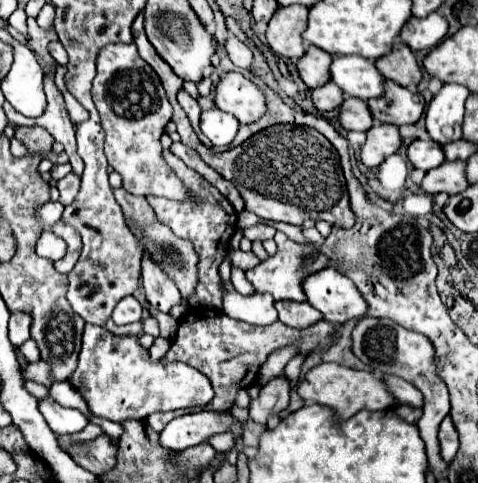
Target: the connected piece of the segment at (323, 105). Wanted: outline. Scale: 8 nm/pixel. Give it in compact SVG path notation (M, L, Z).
M327 82L325 86L319 86L311 92L313 96L313 104L319 112L327 112L327 110L333 110L337 106L341 106L343 102L343 92L335 86L335 82Z

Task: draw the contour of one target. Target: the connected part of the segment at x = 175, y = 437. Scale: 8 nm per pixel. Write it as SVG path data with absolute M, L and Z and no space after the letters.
M201 410L197 414L187 414L173 418L161 432L161 446L169 450L185 450L205 442L215 434L229 432L235 418L229 410Z

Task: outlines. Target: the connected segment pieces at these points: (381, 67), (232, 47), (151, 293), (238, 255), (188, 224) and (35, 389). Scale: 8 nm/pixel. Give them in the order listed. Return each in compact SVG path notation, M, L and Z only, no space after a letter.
M397 42L393 46L393 50L385 56L381 56L377 62L377 70L397 82L399 86L409 86L409 84L419 84L423 78L423 72L417 64L417 58L413 54L413 50L409 46L405 46L405 42Z
M231 36L231 38L227 40L225 50L227 50L227 54L229 54L229 58L233 60L235 66L239 66L239 68L243 68L243 70L249 70L249 68L251 68L251 64L253 64L253 52L251 52L251 48L249 48L245 42L241 42L237 36Z
M147 252L143 256L141 278L143 278L147 302L153 308L157 308L161 312L171 312L173 306L177 306L177 304L183 302L177 286L171 282L171 278L167 278L167 274L163 272L163 268L151 260L151 256Z
M235 250L235 252L231 252L231 262L233 262L233 266L237 266L237 268L241 268L241 270L251 270L251 268L255 268L261 260L259 260L253 252Z
M163 150L165 162L169 162L169 166L177 172L177 176L181 180L185 180L185 186L189 192L193 192L195 202L171 202L167 198L155 198L155 196L147 196L151 208L155 210L157 218L171 226L171 230L193 242L197 254L199 254L199 284L197 290L191 298L187 298L189 306L209 306L215 310L221 310L221 300L223 300L223 292L221 292L221 278L219 278L219 264L223 262L225 250L229 246L229 238L235 232L235 224L237 224L237 212L233 210L233 206L225 200L225 196L211 186L205 178L201 178L195 170L187 168L175 154L171 154L171 150Z
M28 380L25 381L24 386L26 390L34 395L38 400L43 400L43 398L49 396L49 389L42 384Z

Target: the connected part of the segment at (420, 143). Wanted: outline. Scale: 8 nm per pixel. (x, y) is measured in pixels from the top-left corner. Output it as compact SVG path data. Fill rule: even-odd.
M413 140L407 148L407 158L419 170L431 170L445 162L443 146L433 140Z

